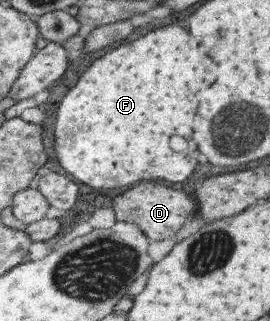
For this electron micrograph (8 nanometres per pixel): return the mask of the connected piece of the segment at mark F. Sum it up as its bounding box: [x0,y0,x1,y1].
[53,25,197,189]

